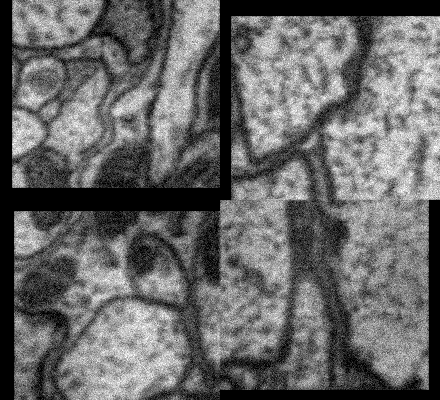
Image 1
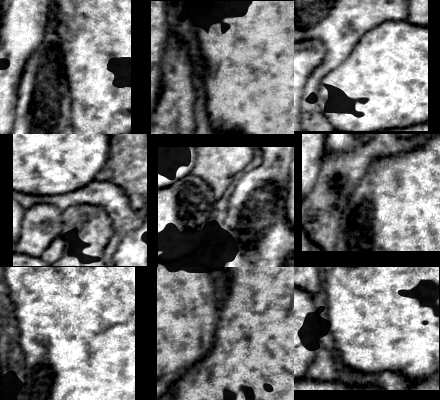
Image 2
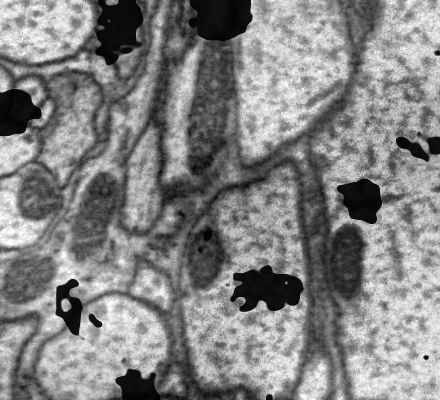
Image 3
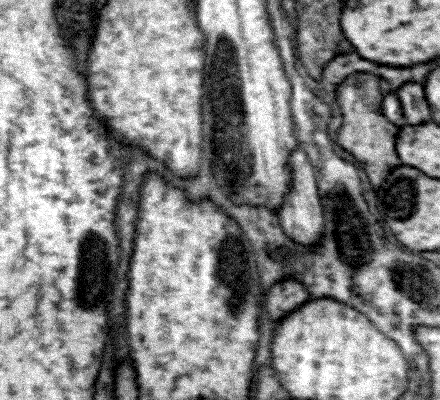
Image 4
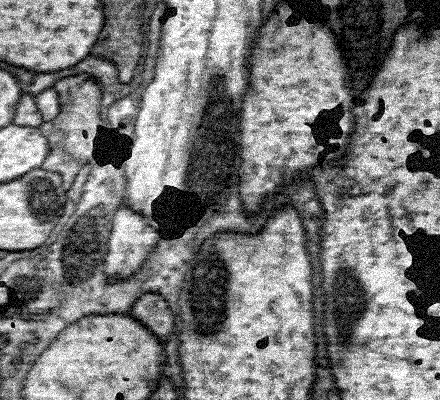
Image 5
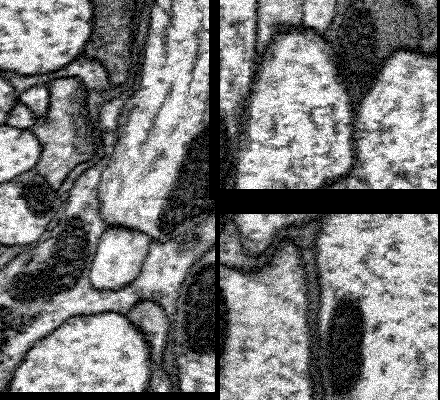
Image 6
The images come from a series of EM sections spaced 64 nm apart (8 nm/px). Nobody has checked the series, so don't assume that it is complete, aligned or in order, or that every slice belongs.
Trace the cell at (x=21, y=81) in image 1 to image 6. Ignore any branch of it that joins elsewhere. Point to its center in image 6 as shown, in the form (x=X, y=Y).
(x=21, y=118)

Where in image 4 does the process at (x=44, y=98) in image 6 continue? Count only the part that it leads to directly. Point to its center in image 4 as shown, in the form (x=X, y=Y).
(x=392, y=111)

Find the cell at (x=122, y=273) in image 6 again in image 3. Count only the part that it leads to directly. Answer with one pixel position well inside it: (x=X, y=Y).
(x=143, y=198)

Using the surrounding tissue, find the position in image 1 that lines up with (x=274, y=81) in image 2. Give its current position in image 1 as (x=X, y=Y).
(x=405, y=336)

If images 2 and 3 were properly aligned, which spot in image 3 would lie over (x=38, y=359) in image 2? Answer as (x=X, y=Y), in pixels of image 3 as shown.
(x=343, y=226)

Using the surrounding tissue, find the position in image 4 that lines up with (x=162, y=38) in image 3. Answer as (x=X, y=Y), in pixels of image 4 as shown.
(x=277, y=38)

